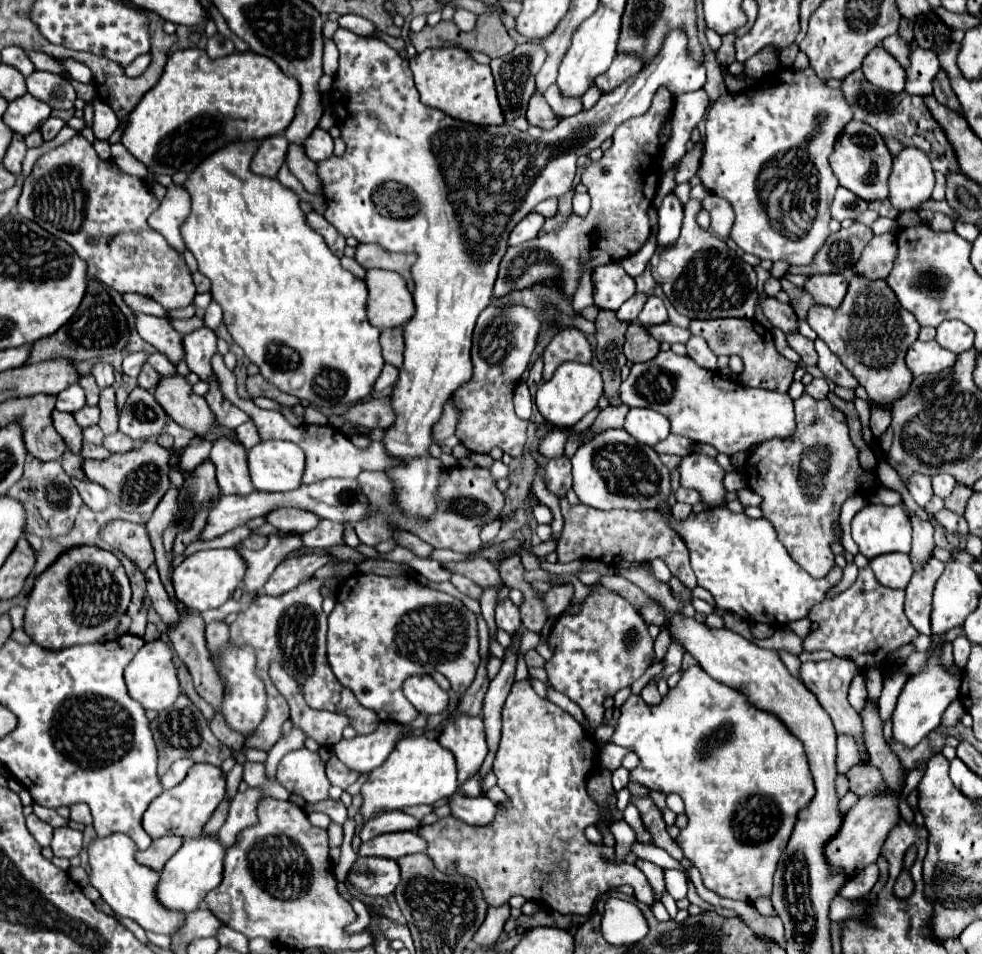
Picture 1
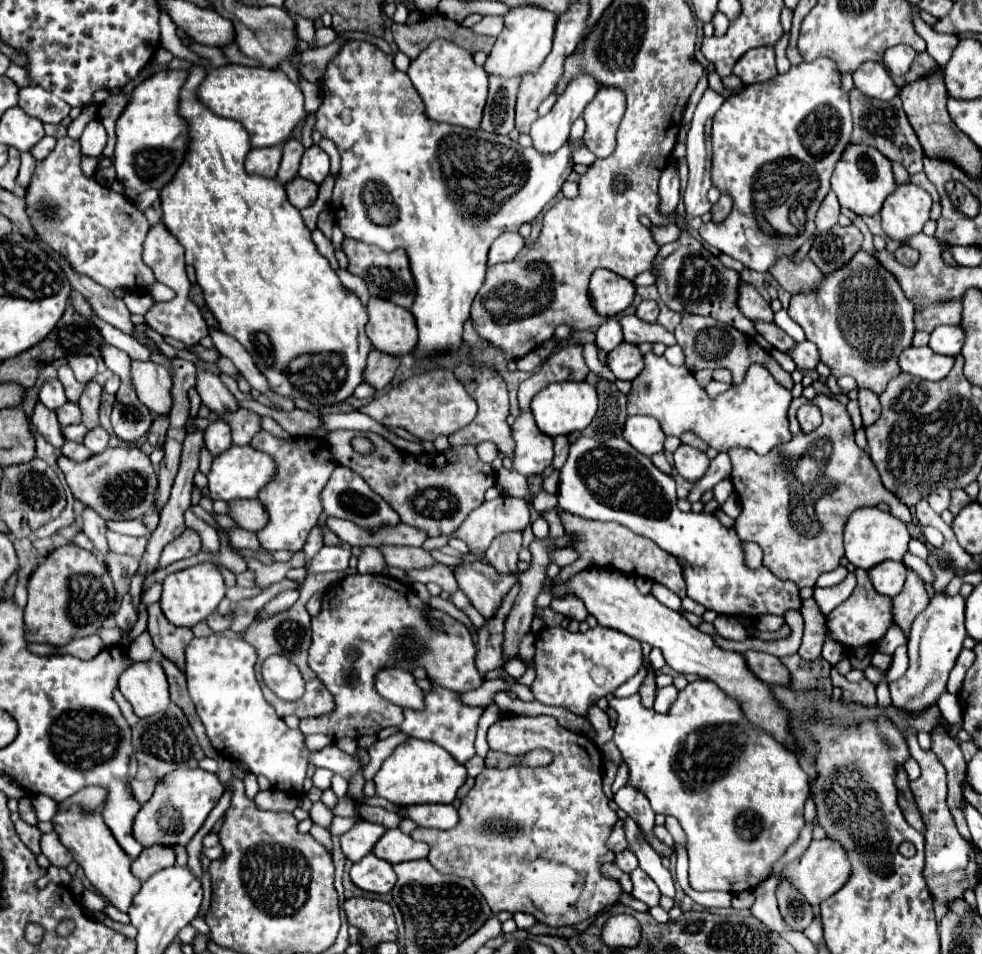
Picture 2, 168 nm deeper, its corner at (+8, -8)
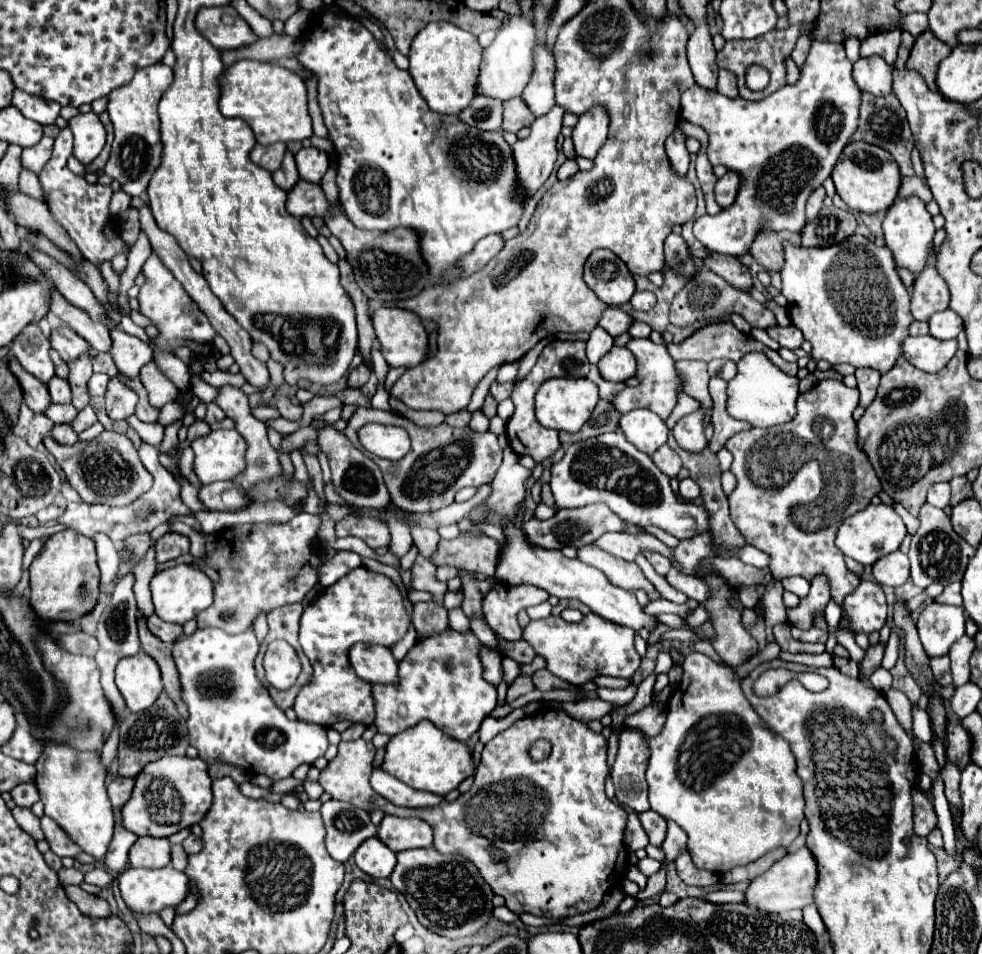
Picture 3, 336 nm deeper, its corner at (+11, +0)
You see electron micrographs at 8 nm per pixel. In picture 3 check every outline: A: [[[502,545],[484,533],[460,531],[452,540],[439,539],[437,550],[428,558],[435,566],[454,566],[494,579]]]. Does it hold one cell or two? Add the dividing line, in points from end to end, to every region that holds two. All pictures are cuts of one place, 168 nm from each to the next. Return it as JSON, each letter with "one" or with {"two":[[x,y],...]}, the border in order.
{"A":"one"}

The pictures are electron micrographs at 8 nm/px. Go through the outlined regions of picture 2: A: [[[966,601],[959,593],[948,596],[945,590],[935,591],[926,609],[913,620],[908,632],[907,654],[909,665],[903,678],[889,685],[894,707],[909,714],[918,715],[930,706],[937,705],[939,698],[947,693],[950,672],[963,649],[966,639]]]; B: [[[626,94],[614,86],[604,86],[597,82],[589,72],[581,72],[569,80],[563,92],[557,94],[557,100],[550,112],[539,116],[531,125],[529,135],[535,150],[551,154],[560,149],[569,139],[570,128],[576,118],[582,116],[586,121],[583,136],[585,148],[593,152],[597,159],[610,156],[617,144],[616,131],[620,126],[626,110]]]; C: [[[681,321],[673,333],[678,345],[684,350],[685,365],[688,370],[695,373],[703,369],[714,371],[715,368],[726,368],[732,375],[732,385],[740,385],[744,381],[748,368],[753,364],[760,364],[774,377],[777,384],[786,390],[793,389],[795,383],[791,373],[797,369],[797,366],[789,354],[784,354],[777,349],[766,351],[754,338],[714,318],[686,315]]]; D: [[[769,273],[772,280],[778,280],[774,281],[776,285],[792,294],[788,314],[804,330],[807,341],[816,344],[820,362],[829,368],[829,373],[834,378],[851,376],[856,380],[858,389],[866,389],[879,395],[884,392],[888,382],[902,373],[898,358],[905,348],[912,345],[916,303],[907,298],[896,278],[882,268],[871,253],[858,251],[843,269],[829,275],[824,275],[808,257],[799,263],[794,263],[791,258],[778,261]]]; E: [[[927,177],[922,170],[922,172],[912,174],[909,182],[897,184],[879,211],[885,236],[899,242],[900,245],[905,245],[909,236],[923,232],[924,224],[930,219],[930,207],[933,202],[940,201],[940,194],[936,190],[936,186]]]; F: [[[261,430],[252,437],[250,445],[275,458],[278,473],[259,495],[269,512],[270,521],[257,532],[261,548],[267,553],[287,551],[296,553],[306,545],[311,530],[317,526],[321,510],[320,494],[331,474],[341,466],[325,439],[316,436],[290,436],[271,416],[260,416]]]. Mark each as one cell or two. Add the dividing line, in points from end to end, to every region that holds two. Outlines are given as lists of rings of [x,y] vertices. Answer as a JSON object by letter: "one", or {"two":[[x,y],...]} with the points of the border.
{"A":"one","B":{"two":[[601,85],[584,106],[581,115]]},"C":{"two":[[769,351],[771,356],[790,373]]},"D":{"two":[[824,275],[815,289],[807,293],[800,292],[792,295]]},"E":{"two":[[909,181],[922,187],[929,194],[932,202]]},"F":{"two":[[261,429],[264,428],[283,439],[293,437]]}}

